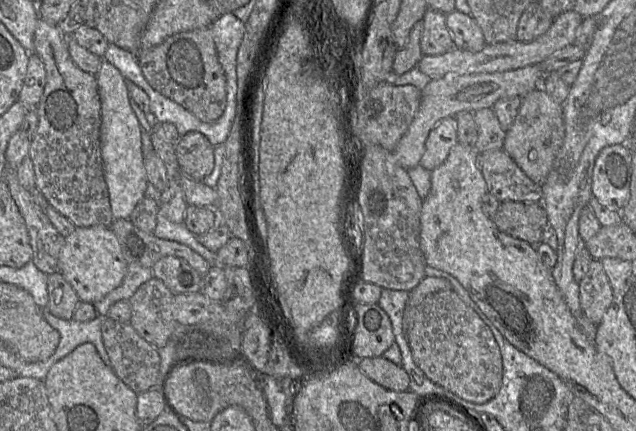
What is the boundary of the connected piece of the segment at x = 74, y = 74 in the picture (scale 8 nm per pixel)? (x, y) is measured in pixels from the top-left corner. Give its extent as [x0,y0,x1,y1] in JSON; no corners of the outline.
[28,18,114,227]

